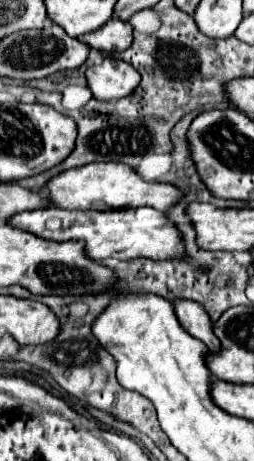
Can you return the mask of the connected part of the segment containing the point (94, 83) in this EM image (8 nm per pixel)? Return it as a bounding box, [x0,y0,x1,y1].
[86,56,140,100]

